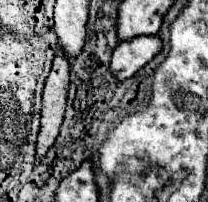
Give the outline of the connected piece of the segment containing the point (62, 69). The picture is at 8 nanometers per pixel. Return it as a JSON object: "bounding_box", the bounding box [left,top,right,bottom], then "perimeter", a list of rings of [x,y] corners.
{"bounding_box":[36,48,70,160],"perimeter":[[[62,48],[54,54],[52,60],[52,70],[46,78],[44,92],[42,92],[42,120],[40,120],[40,134],[38,134],[38,144],[36,144],[36,160],[44,158],[48,148],[54,144],[64,110],[66,110],[66,94],[68,94],[68,74],[70,74],[70,64]]]}

